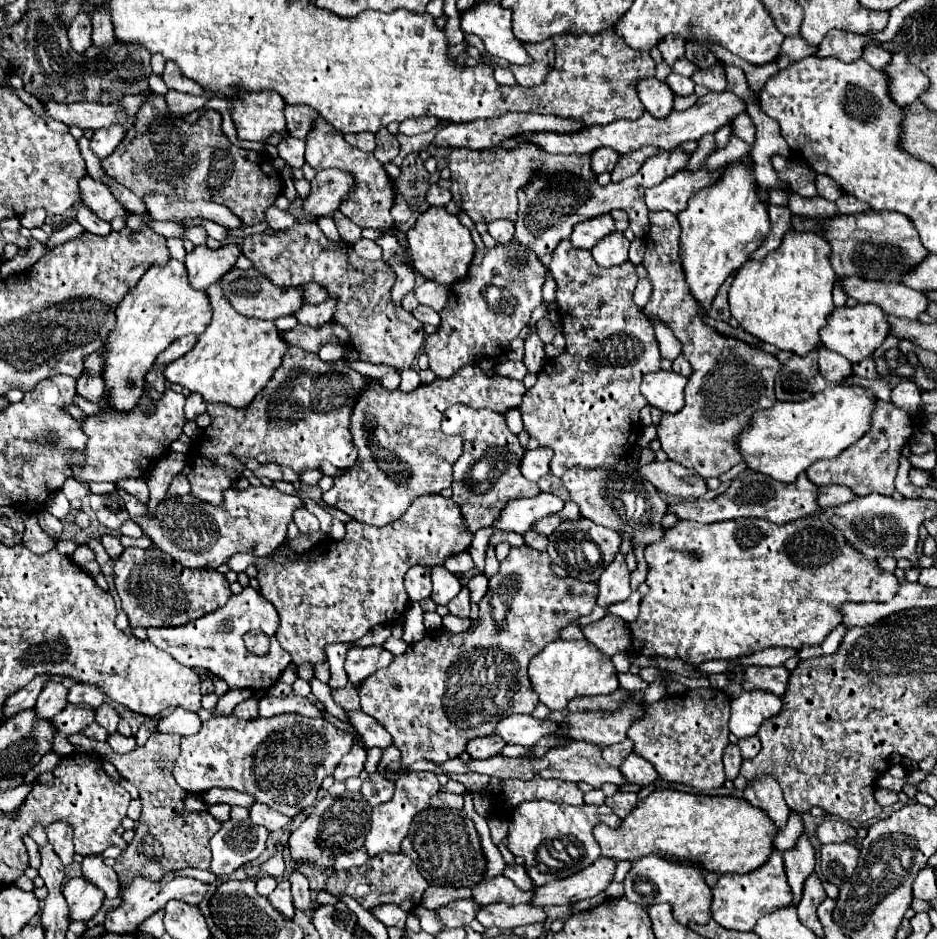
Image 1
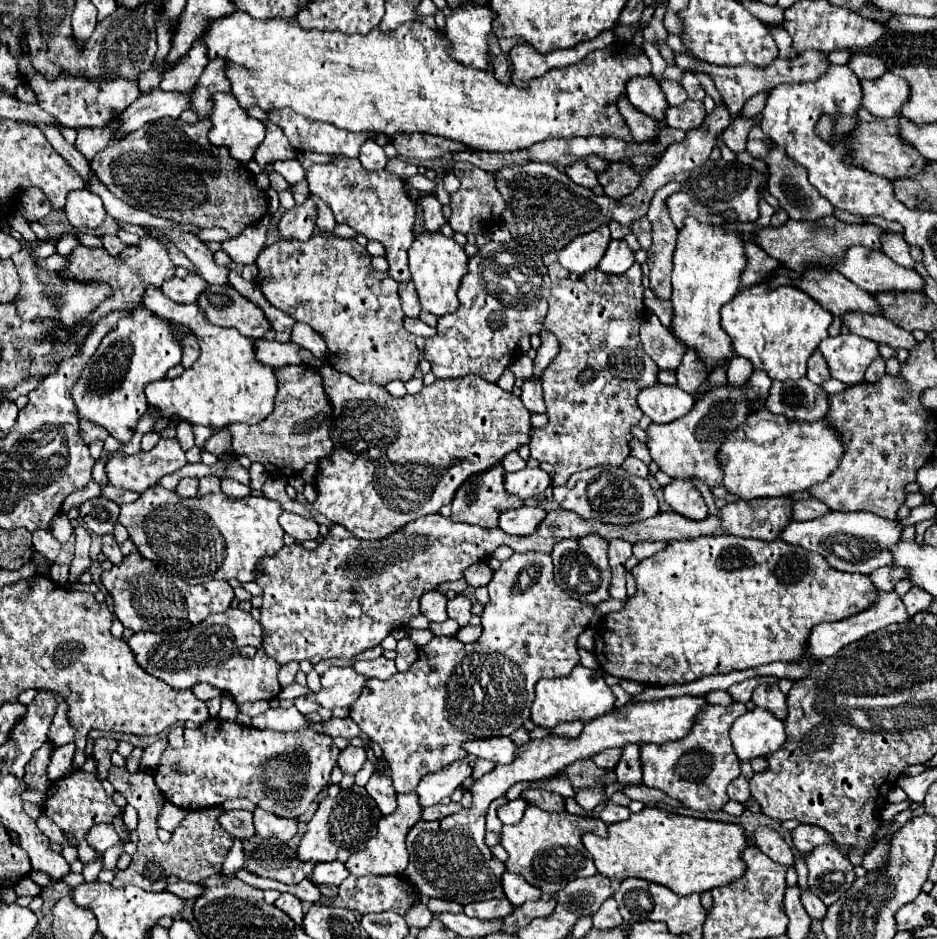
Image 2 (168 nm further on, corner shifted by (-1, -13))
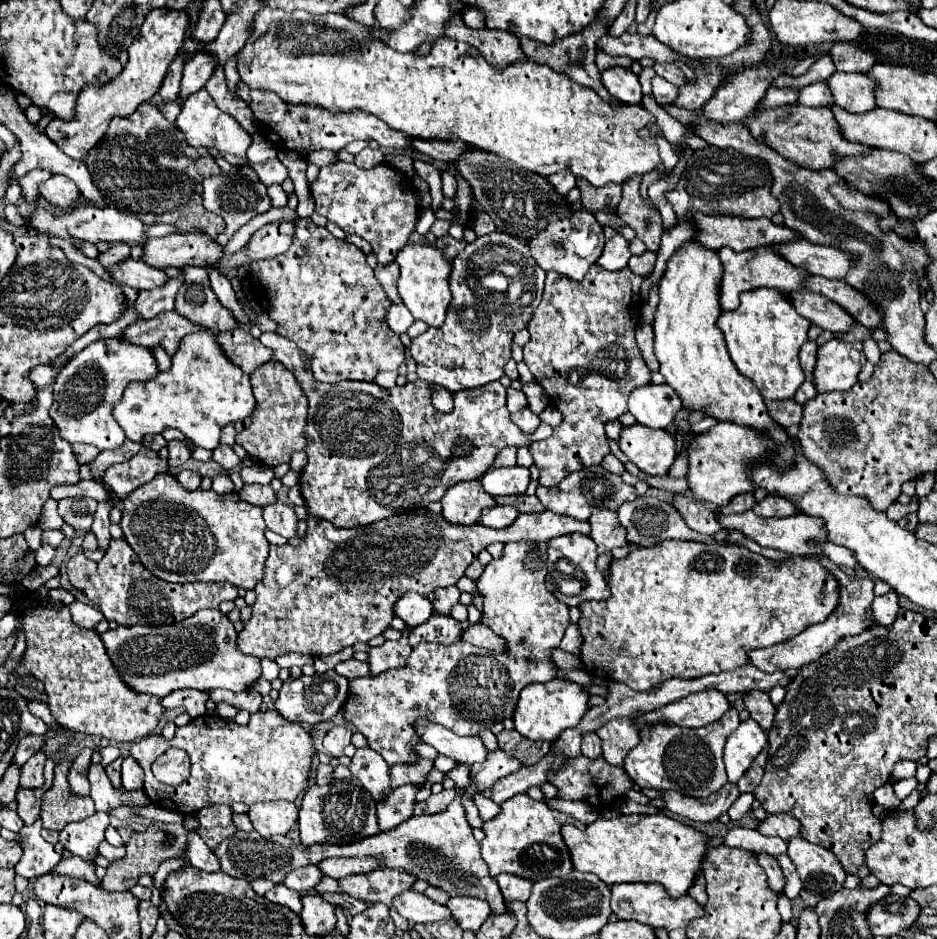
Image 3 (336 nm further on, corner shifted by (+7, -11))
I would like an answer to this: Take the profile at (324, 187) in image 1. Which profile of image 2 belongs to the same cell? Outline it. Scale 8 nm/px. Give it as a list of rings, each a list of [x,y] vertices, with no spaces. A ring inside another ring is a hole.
[[[307,198],[305,204],[293,206],[279,220],[279,232],[289,240],[307,240],[317,226],[317,204]]]

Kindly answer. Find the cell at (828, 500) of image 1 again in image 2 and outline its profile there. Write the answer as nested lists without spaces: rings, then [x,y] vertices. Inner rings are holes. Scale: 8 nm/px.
[[[807,498],[807,500],[799,500],[793,504],[793,518],[795,520],[815,520],[821,518],[823,514],[831,512],[831,508],[825,506],[825,502],[815,500],[815,498]]]

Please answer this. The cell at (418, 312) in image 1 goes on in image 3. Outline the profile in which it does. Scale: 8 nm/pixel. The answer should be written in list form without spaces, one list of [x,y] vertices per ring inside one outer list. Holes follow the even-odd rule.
[[[391,304],[387,308],[385,320],[391,326],[391,330],[397,332],[397,334],[403,334],[413,324],[413,316],[411,316],[411,312],[403,304]]]

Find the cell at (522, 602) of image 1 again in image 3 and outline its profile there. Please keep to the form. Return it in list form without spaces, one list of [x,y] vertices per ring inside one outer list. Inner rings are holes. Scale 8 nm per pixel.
[[[547,542],[505,544],[501,558],[485,566],[477,588],[483,594],[481,622],[507,640],[507,652],[489,652],[461,640],[449,646],[417,644],[403,668],[349,682],[351,698],[343,706],[345,722],[351,722],[367,738],[369,748],[395,766],[419,758],[411,746],[421,742],[413,730],[413,722],[421,716],[459,736],[477,736],[481,728],[511,718],[525,684],[555,678],[551,648],[559,646],[569,626],[569,608],[545,588],[545,574]]]

